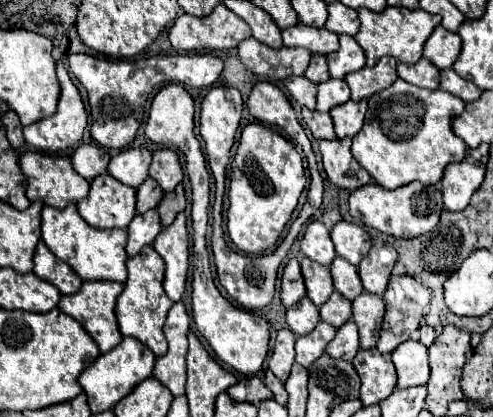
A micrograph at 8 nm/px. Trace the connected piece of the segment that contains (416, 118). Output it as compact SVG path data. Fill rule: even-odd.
M396 79L392 87L368 99L364 127L352 139L352 155L386 189L396 189L412 181L436 185L448 163L466 157L466 143L452 131L452 121L464 107L462 99L442 89L420 89L404 79Z

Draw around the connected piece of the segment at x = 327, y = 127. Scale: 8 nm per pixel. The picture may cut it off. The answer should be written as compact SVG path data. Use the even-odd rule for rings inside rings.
M302 107L302 119L310 127L314 139L336 139L330 113L318 113Z

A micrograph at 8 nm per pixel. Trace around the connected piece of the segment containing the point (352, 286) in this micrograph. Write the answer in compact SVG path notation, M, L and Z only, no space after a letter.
M336 257L330 265L330 273L332 273L332 279L334 279L336 291L342 293L346 299L354 301L354 297L358 297L364 291L360 277L358 277L358 267L348 263L346 259Z

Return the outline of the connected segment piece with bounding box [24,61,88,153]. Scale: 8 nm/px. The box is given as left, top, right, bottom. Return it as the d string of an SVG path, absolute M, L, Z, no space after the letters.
M58 61L58 79L60 79L60 87L62 87L58 111L56 111L52 117L40 119L40 121L36 121L36 123L24 127L26 143L34 145L36 149L50 151L50 153L78 147L80 141L82 141L82 133L84 133L84 129L86 129L86 125L88 125L88 115L86 115L86 109L84 109L82 97L80 97L80 91L78 91L76 85L72 83L72 79L70 79L70 75L68 75L68 71L66 71L66 67L64 67L62 61Z

